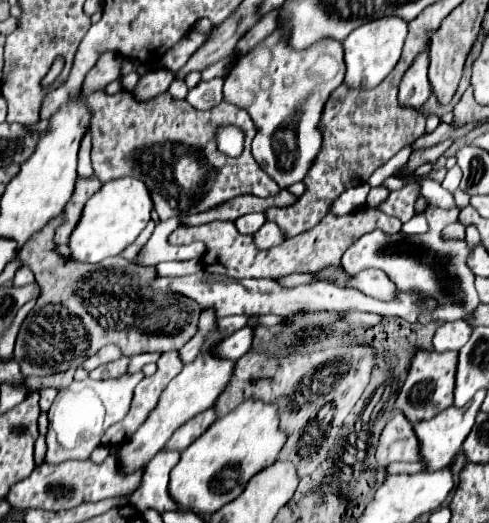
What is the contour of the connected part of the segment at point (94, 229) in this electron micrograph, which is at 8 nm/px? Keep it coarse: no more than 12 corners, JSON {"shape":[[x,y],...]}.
{"shape":[[107,181],[71,233],[73,259],[119,255],[151,221],[143,181]]}

